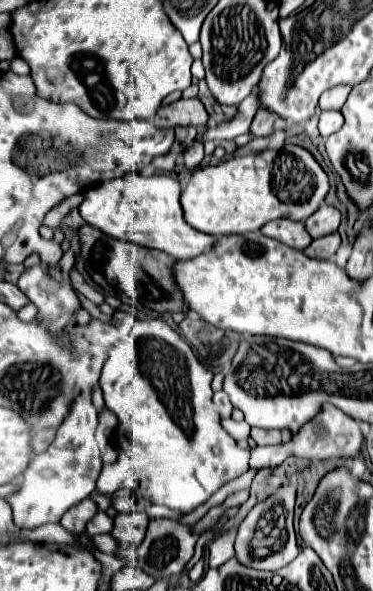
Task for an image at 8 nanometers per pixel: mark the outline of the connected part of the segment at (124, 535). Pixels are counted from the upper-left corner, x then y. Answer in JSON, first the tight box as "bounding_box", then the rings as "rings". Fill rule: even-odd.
{"bounding_box":[111,512,147,548],"rings":[[[143,512],[135,514],[119,514],[115,518],[115,526],[111,530],[111,536],[123,546],[123,548],[137,548],[147,532],[147,516]]]}

